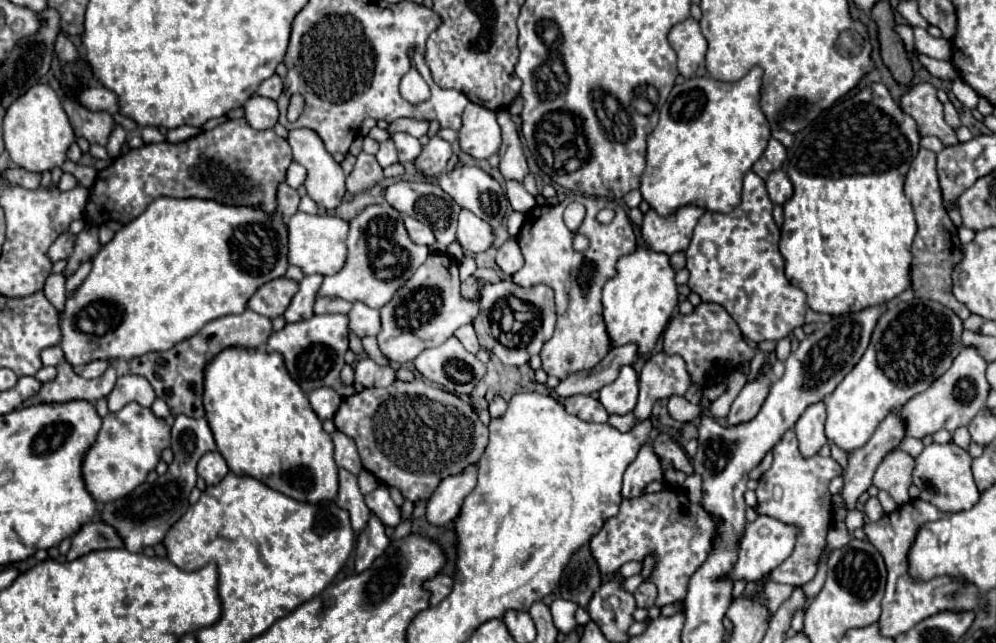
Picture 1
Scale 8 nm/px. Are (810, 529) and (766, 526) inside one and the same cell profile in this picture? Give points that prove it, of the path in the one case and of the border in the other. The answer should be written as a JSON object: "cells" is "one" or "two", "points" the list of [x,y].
{"cells":"two","points":[[760,581],[793,554],[800,529],[796,525],[783,523],[768,515],[759,514]]}

